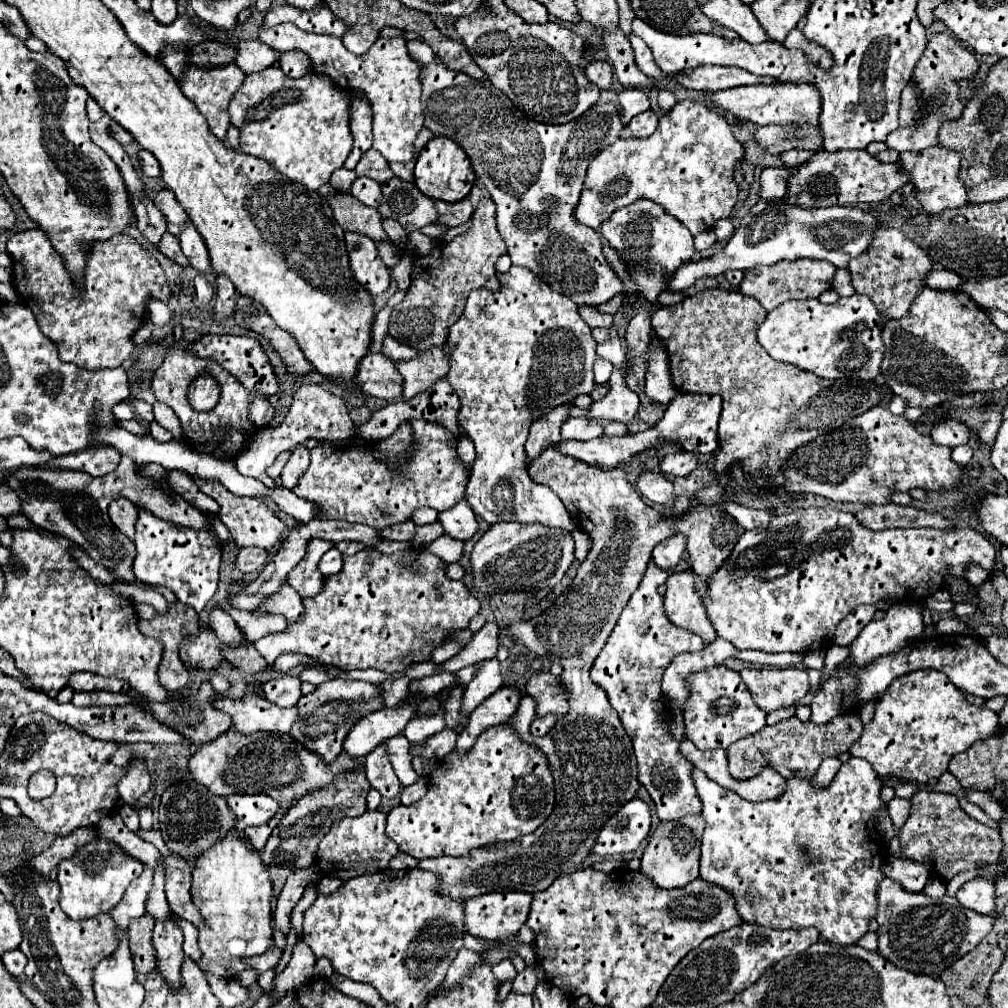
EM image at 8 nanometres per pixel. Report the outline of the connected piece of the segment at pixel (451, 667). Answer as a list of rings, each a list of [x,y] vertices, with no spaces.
[[[485,623],[481,631],[477,631],[471,639],[471,643],[461,651],[461,655],[455,655],[453,659],[445,661],[441,671],[459,671],[467,665],[475,665],[483,659],[493,659],[499,649],[499,627],[495,623]]]

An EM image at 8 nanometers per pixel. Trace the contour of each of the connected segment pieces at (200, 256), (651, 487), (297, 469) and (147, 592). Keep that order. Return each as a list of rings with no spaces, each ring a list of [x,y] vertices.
[[[187,223],[187,227],[179,233],[179,241],[181,241],[181,249],[187,255],[191,267],[195,267],[201,273],[209,273],[211,271],[209,253],[193,223]]]
[[[643,471],[637,477],[637,489],[641,491],[643,497],[647,497],[653,503],[665,505],[669,499],[673,499],[673,483],[661,475],[659,471]]]
[[[301,445],[291,453],[291,457],[281,473],[283,487],[287,487],[287,489],[295,487],[297,479],[303,475],[303,471],[307,471],[307,467],[309,467],[309,449],[305,445]]]
[[[115,581],[115,583],[111,583],[111,585],[103,583],[103,587],[111,587],[111,591],[119,591],[121,595],[127,595],[127,599],[131,599],[133,603],[151,603],[151,605],[155,607],[155,611],[161,613],[161,615],[165,615],[165,613],[169,611],[167,601],[163,599],[163,595],[159,595],[159,593],[153,591],[153,589],[143,589],[143,591],[139,591],[139,587],[127,587],[125,583],[119,583],[119,581]]]

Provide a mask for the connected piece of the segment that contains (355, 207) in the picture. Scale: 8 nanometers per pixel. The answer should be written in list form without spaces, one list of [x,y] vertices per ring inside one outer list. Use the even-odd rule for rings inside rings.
[[[337,193],[327,199],[331,203],[331,209],[335,213],[337,223],[345,231],[357,231],[373,241],[387,239],[387,233],[381,227],[381,215],[373,209],[363,205],[359,199],[355,199],[349,193]]]

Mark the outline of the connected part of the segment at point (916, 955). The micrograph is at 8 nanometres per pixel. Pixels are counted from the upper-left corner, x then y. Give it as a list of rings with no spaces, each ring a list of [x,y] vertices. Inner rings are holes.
[[[883,879],[879,883],[877,905],[879,909],[887,909],[885,919],[879,921],[879,909],[875,915],[879,923],[879,955],[903,969],[923,975],[939,975],[965,953],[973,951],[991,931],[995,921],[991,915],[965,909],[955,897],[945,895],[941,899],[933,899],[925,893],[909,893],[893,879]]]

